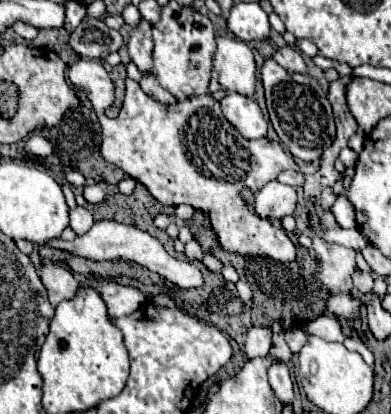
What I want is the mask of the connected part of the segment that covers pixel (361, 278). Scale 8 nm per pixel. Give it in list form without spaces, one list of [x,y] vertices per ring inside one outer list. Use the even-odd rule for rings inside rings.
[[[355,270],[353,272],[353,284],[361,294],[369,294],[373,290],[373,276],[369,272],[363,270]]]

